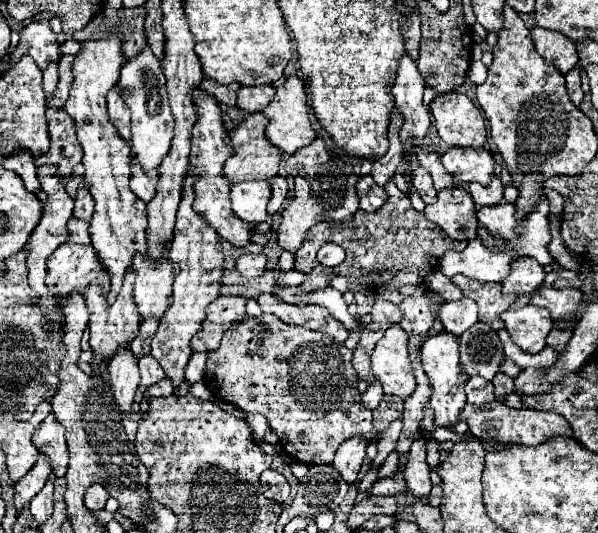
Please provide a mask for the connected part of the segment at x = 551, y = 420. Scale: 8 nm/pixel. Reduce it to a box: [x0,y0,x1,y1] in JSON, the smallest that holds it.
[460,401,574,445]

